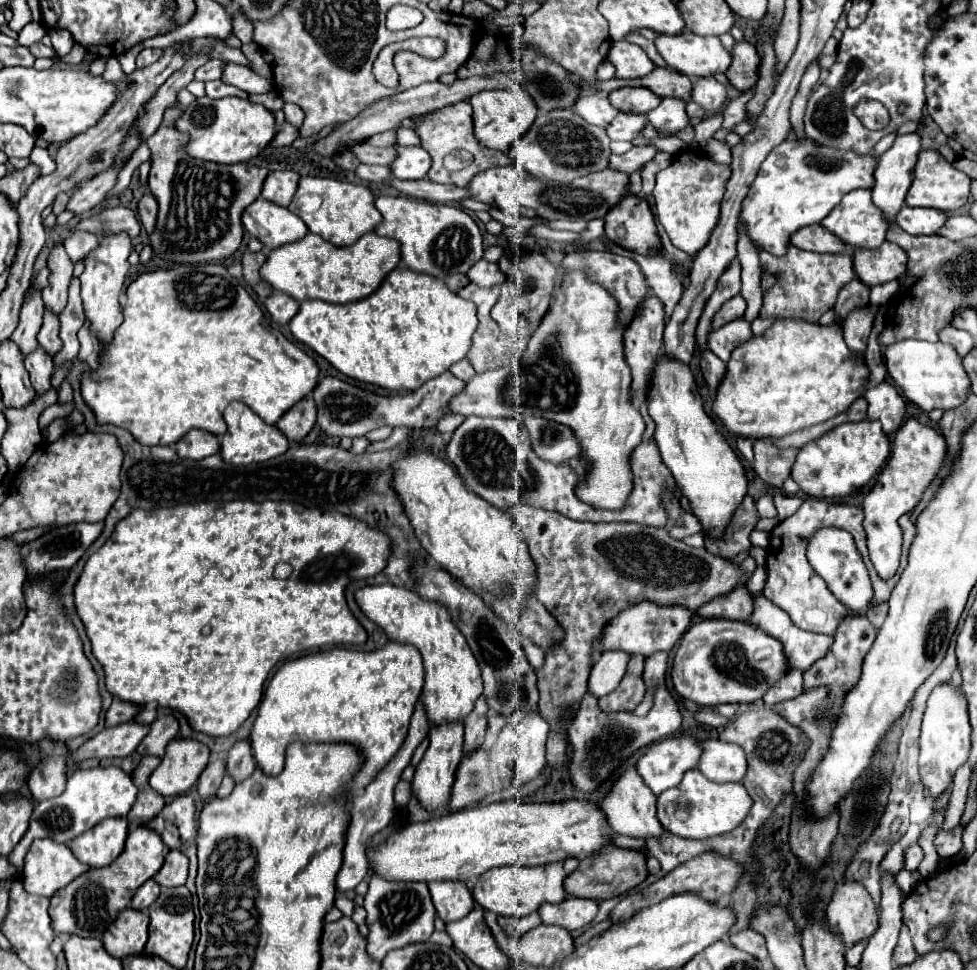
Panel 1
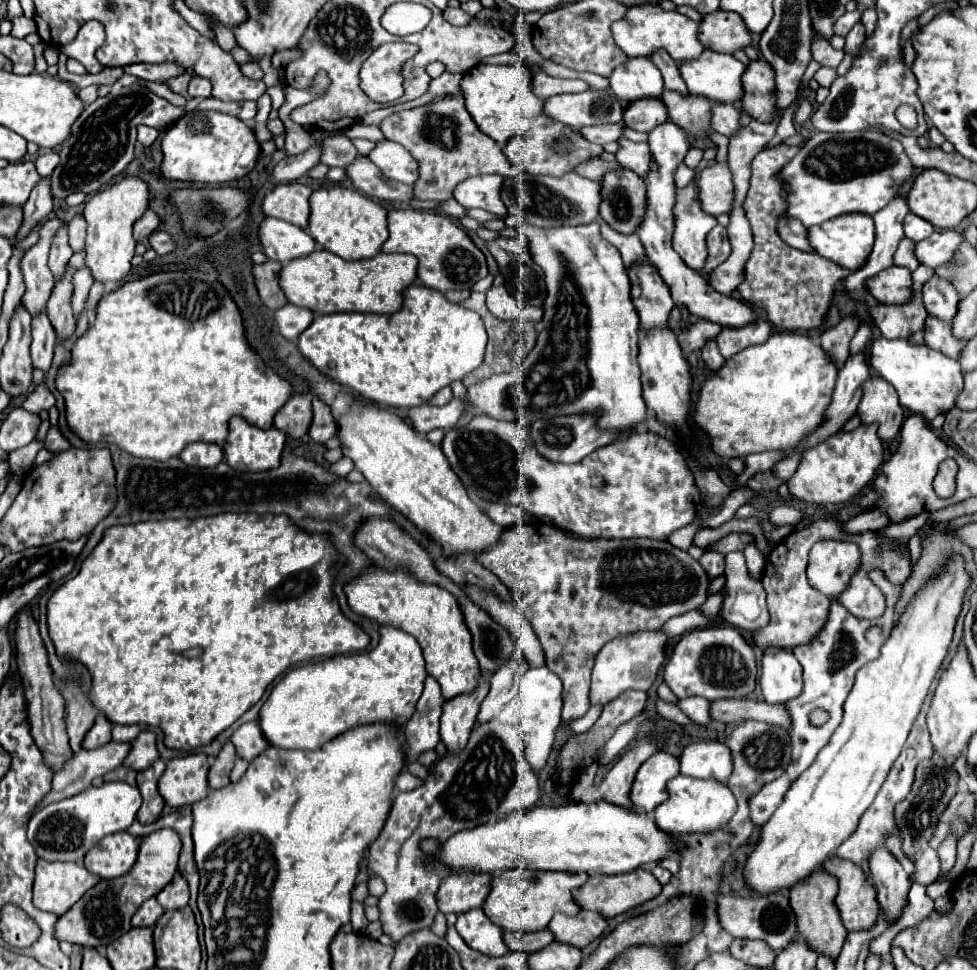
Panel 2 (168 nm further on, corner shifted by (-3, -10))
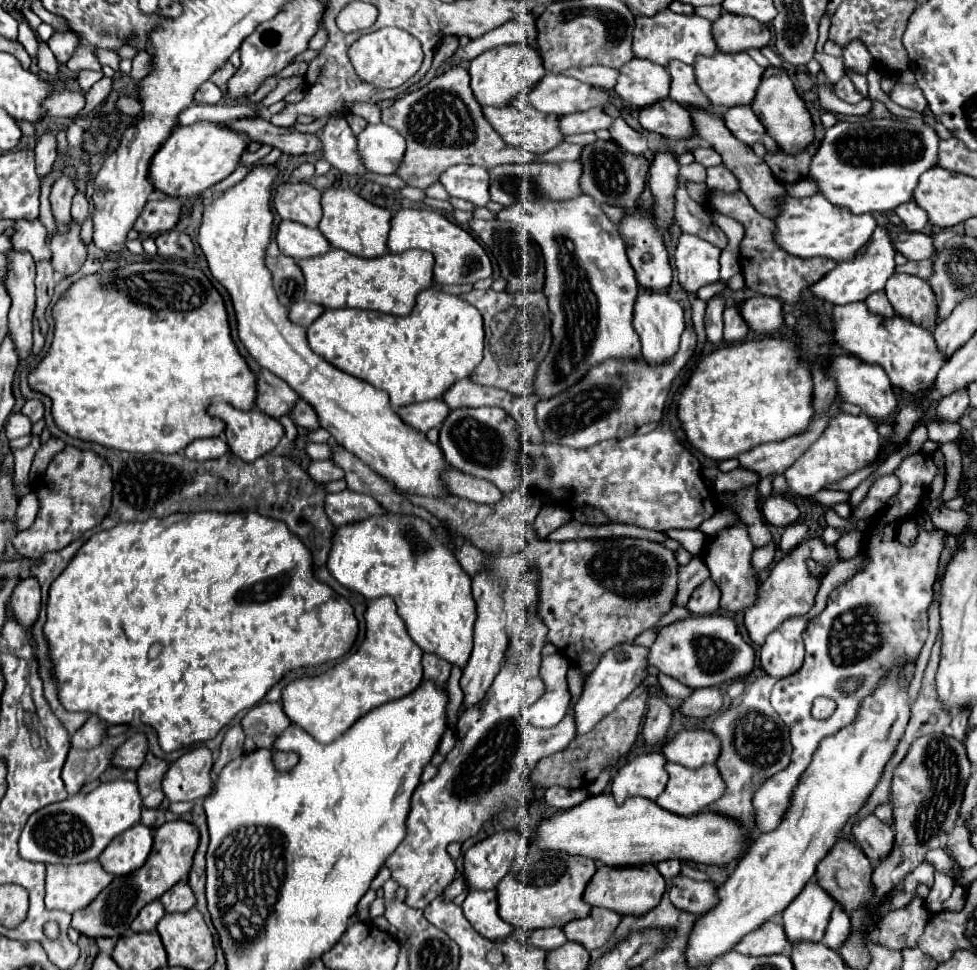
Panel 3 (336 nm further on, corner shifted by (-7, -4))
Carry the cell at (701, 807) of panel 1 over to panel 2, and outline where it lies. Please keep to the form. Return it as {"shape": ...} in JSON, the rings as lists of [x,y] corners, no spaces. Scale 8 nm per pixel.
{"shape":[[[677,775],[667,783],[669,799],[661,803],[655,809],[655,823],[661,831],[667,835],[687,835],[687,833],[713,833],[721,827],[725,827],[731,817],[737,811],[737,801],[731,789],[719,781],[701,781],[701,779],[691,779],[685,775]]]}

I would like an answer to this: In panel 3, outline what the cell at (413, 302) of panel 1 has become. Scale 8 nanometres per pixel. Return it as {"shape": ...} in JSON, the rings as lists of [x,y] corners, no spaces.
{"shape":[[[431,287],[419,293],[417,305],[407,317],[395,317],[363,309],[327,309],[307,329],[307,339],[311,349],[325,357],[329,363],[337,365],[341,371],[347,371],[353,377],[371,383],[375,389],[385,391],[389,395],[391,407],[403,407],[415,401],[437,399],[455,381],[469,377],[483,359],[485,331],[481,313],[473,305],[467,305],[463,299],[455,295],[443,293],[439,287]]]}

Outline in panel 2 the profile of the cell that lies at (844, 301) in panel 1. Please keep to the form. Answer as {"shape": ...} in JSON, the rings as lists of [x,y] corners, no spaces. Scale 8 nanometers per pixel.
{"shape":[[[849,315],[849,317],[845,317],[843,321],[839,321],[835,327],[831,327],[829,331],[825,331],[821,335],[821,347],[829,355],[833,355],[839,369],[845,363],[845,359],[849,357],[849,343],[851,343],[857,327],[859,327],[859,319]]]}

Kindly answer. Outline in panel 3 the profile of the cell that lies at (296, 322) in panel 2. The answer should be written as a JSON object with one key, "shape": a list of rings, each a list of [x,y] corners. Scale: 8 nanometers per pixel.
{"shape":[[[299,301],[289,307],[291,321],[295,321],[297,325],[303,325],[303,327],[309,327],[323,311],[325,311],[325,307],[321,307],[317,303],[309,303],[309,301]]]}

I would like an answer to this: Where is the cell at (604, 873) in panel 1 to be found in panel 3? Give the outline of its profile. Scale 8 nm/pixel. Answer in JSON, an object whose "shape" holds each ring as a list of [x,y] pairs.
{"shape":[[[601,865],[595,877],[589,881],[583,899],[593,907],[605,907],[617,911],[619,915],[643,915],[659,905],[665,891],[667,891],[667,883],[655,865],[643,865],[643,867]]]}

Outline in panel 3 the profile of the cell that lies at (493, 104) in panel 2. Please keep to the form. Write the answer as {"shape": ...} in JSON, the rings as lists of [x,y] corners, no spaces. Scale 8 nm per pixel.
{"shape":[[[527,43],[493,47],[481,53],[479,57],[475,57],[467,71],[471,75],[471,89],[475,93],[475,99],[481,105],[495,105],[495,107],[507,105],[511,97],[519,97],[527,93],[533,85],[537,85],[545,77],[545,67],[539,53]]]}

